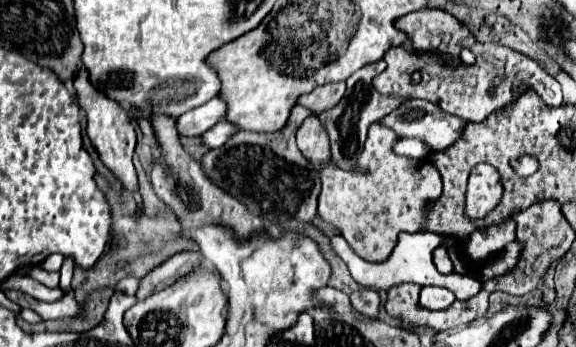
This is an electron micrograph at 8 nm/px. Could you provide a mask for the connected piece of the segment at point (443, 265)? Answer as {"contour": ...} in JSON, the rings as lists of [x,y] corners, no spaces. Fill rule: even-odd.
{"contour":[[[440,246],[439,249],[435,249],[435,253],[433,253],[433,261],[435,261],[435,267],[437,267],[439,273],[449,274],[452,272],[451,259],[449,259],[445,247]]]}

